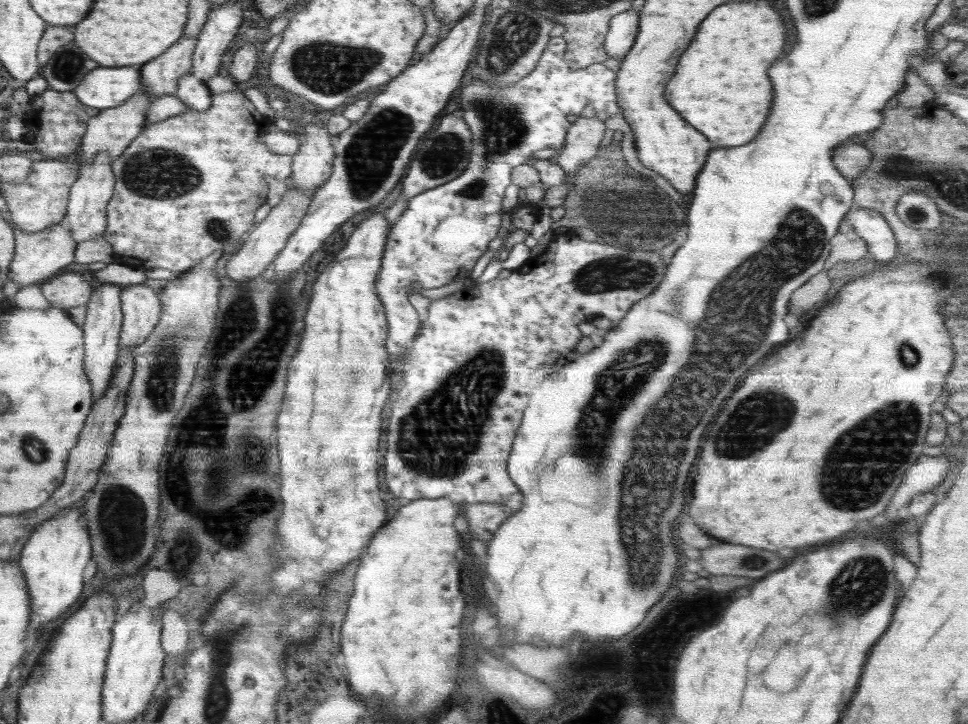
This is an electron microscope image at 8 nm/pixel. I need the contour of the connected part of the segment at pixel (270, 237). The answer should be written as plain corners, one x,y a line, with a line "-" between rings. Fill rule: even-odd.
290,183
290,188
282,201
272,208
265,220
255,224
253,230
245,236
245,241
239,247
237,254
229,259
225,267
226,276
238,284
256,280
256,276
260,276
271,266
276,256
286,246
287,240
292,237
298,226
301,226
304,216
310,209
310,204
310,196
294,190

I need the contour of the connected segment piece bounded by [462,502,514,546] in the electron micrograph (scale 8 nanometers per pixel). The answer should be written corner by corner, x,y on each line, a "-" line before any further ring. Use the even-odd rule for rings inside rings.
478,503
465,504
462,506
462,515
469,524
469,535
471,539
482,540
486,546
494,533
506,518
510,517
514,510
504,504

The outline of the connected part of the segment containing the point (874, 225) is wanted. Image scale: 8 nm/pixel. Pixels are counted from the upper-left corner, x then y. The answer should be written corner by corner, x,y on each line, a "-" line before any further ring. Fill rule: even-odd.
860,207
850,210
843,222
848,222
861,239
866,241
868,255
883,263
890,264
898,251
895,236
884,216
870,208

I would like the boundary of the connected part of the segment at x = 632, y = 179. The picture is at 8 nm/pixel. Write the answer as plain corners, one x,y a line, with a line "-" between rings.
615,130
611,145
602,153
598,149
597,154
590,159
590,162
579,169
578,176
573,182
574,187
569,190
562,205
566,211
565,216
560,221
552,223
551,229
554,231
558,227
574,228
578,237
582,238
582,240
610,244
617,248
630,246
634,250
644,245
646,250
657,252
658,250
650,250
651,246
657,249
669,244
669,228
665,228
665,222
682,222
682,224
686,224
686,210
688,209
686,208
686,202
690,204
692,199
684,198
684,196
678,198
678,193
675,190
670,190
672,188
670,184
666,186
666,194
662,194
662,198
658,198
658,194
662,190
657,192
657,185
653,184
654,181
652,179
654,178
658,182
660,180
652,172
640,175
638,171
634,174
634,169
627,164
622,152
623,135
620,130

